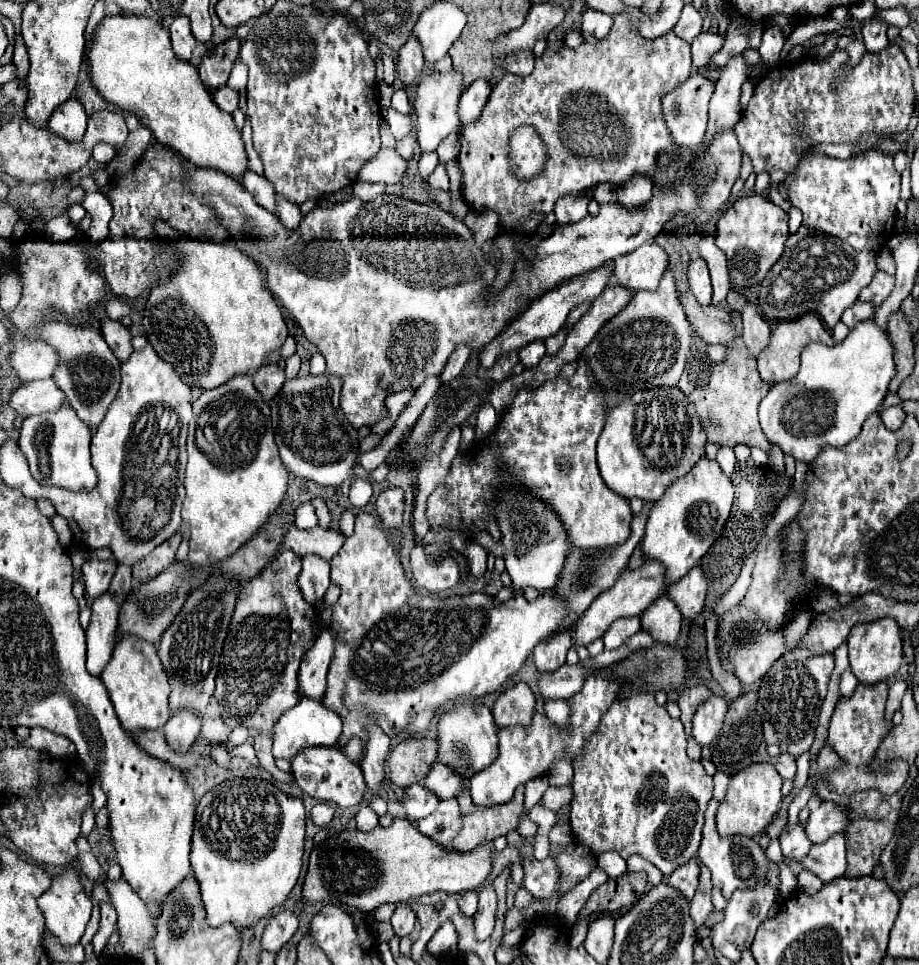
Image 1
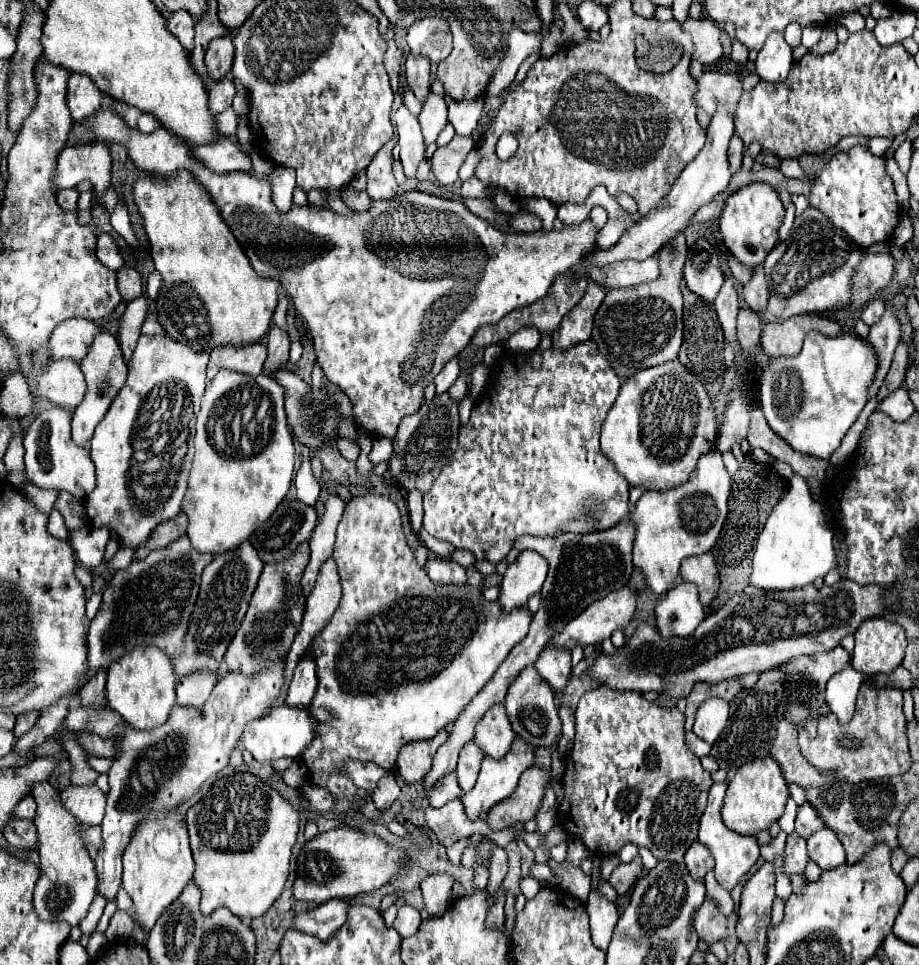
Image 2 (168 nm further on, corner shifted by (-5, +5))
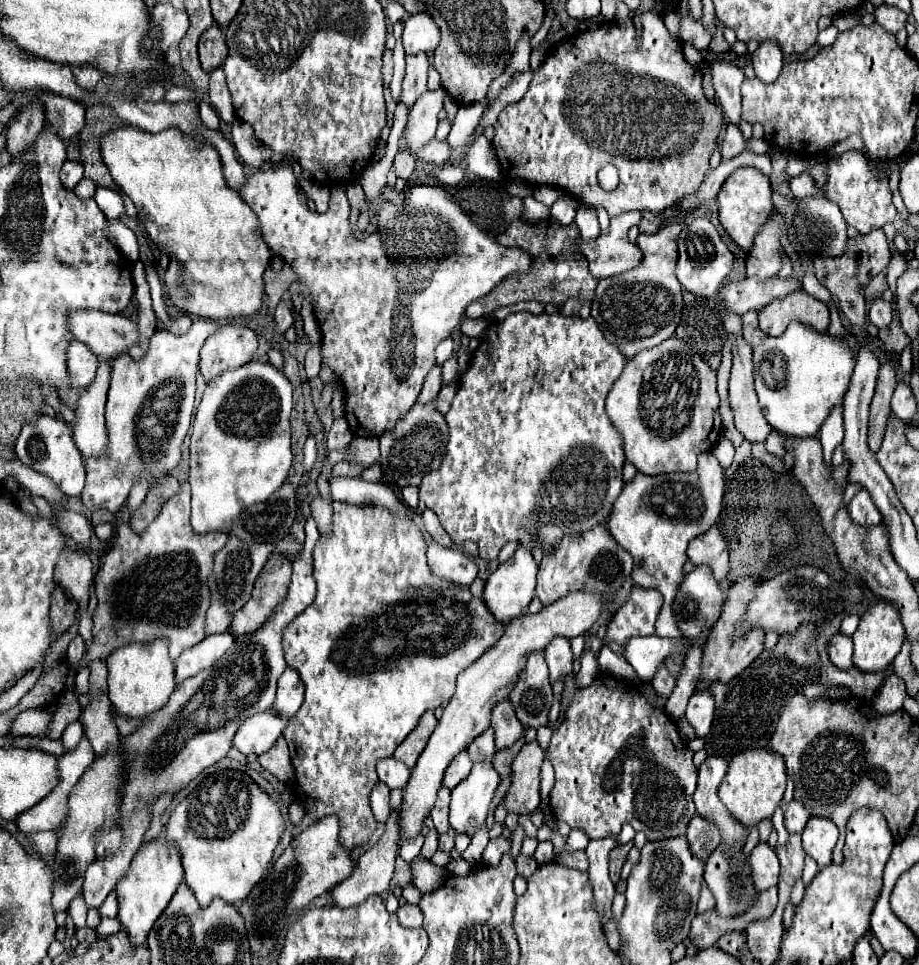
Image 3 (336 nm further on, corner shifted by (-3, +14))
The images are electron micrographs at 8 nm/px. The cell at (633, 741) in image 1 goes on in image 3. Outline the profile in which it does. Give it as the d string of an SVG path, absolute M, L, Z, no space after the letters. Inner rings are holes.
M597 674L587 688L575 692L563 722L551 736L547 756L555 768L555 786L549 796L553 816L567 822L571 828L585 830L589 838L619 834L625 822L635 830L645 832L647 840L685 834L687 824L695 814L693 792L697 786L693 754L689 754L685 746L687 744L679 738L677 724L663 710L653 708L639 692L611 674Z

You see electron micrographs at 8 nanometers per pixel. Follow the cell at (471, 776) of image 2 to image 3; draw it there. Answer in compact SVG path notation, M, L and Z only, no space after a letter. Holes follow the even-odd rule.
M487 728L481 736L477 736L477 740L473 740L467 750L469 750L473 762L491 762L497 752L493 728Z

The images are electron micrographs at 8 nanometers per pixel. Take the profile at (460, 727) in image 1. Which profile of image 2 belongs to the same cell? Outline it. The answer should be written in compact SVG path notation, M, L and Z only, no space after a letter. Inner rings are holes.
M495 705L479 721L473 741L479 745L483 755L493 757L493 759L501 759L509 751L513 739L515 739L515 733L513 733L511 723L507 719L505 707L503 705Z

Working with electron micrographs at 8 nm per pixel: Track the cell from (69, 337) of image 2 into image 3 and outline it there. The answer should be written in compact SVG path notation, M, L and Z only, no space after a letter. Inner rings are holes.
M77 310L69 316L69 328L75 340L91 346L97 356L115 358L127 352L139 340L137 324L121 314L101 310Z

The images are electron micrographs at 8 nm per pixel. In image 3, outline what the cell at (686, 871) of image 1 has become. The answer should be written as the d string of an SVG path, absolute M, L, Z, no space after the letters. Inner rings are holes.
M695 814L687 826L687 840L693 854L697 854L697 858L705 858L711 850L719 846L721 832L713 822Z

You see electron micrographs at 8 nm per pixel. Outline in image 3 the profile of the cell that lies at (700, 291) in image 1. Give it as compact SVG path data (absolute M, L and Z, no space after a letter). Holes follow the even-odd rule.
M695 218L689 224L683 224L683 230L679 234L679 260L677 260L677 280L681 286L703 298L715 298L717 288L725 282L727 274L733 270L733 254L721 240L717 228L707 218Z

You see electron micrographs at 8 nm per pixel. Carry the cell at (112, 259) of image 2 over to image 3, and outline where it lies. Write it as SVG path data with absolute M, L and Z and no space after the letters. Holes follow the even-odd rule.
M120 220L108 221L108 239L130 261L138 261L139 245L134 232Z

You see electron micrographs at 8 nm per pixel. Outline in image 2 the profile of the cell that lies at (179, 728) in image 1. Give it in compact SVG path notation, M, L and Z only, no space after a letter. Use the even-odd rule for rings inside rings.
M201 671L195 675L187 675L177 683L177 705L201 709L203 703L209 699L217 677L209 671Z

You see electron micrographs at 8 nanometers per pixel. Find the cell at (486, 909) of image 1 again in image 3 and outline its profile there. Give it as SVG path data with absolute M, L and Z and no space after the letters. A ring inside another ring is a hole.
M499 836L499 838L489 840L489 844L487 844L487 848L483 850L483 856L481 856L483 864L487 864L487 866L497 866L497 862L501 860L501 856L503 856L505 852L509 852L509 848L511 848L511 838Z

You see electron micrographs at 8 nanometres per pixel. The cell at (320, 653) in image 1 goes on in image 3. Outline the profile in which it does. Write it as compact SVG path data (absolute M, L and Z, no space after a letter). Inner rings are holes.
M285 670L283 676L279 678L277 684L277 698L271 706L271 710L279 716L291 718L297 714L301 702L303 702L303 686L301 686L301 678L297 678L295 670Z

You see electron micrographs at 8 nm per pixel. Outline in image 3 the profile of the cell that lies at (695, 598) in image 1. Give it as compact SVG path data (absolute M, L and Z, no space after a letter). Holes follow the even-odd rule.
M711 526L705 534L697 536L689 544L689 560L695 566L707 564L713 568L715 578L721 582L729 572L729 548L717 526Z

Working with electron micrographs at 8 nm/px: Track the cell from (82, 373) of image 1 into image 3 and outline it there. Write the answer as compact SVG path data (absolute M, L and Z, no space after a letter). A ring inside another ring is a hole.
M99 360L99 372L89 388L83 390L77 400L77 422L73 426L73 440L81 450L83 458L99 458L105 456L107 450L107 428L105 428L105 402L109 388L111 366L109 360Z

